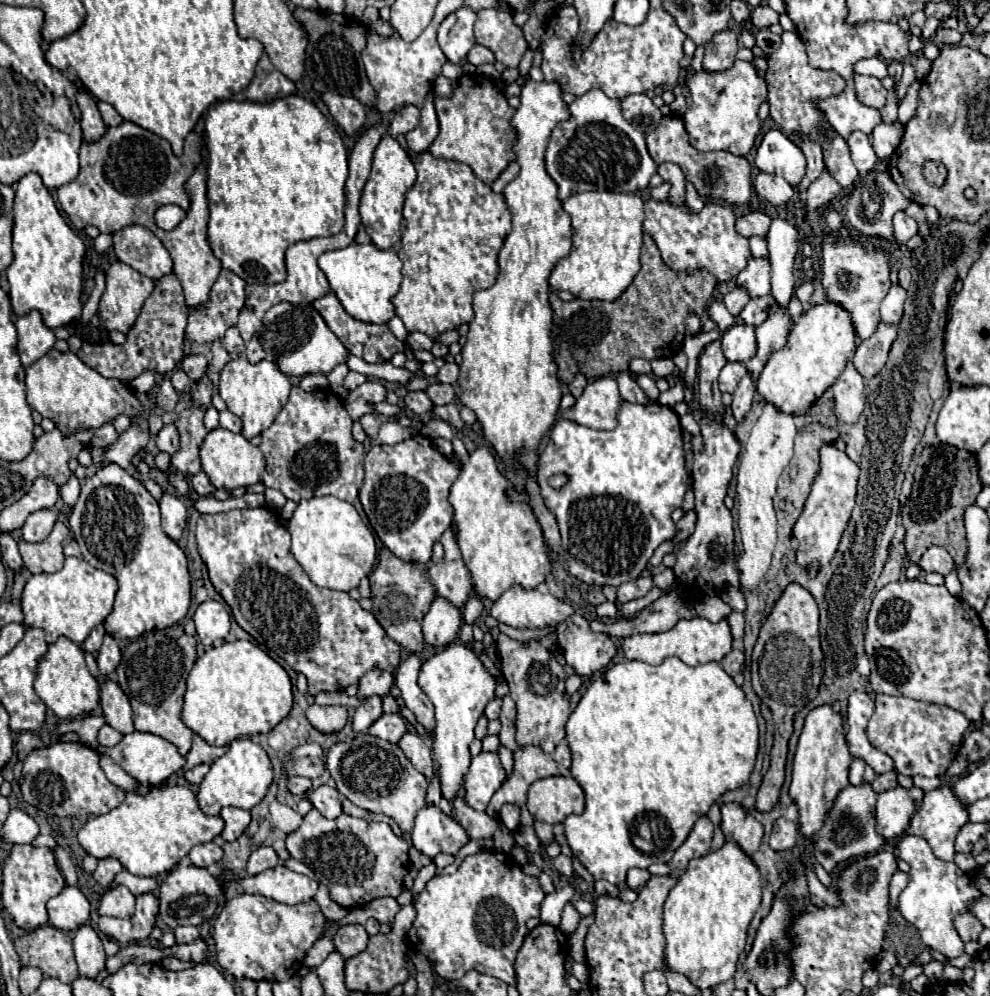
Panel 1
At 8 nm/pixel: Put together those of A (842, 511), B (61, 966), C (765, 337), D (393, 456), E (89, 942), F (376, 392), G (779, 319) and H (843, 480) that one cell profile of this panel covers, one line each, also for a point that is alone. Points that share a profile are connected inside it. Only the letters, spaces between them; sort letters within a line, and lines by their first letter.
A H
B
C G
D
E
F

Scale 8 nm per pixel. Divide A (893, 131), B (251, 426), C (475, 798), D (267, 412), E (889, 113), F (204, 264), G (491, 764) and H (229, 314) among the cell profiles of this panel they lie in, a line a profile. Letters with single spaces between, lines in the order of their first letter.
A
B D
C G
E
F
H

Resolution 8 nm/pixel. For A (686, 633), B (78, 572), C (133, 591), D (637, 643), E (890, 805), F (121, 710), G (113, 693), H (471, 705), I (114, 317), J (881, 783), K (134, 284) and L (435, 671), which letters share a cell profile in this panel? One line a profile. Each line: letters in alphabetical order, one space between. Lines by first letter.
A D
B
C
E
F G
H L
I K
J

